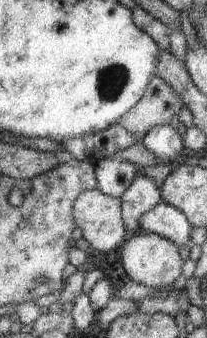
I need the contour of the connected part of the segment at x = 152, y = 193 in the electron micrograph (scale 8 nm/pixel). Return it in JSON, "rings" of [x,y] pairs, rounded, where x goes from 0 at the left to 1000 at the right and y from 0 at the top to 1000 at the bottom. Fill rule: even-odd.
{"rings":[[[676,512],[585,589],[599,660],[618,666],[628,692],[662,689],[676,686],[676,642],[787,595],[783,550],[754,547],[744,530]]]}

